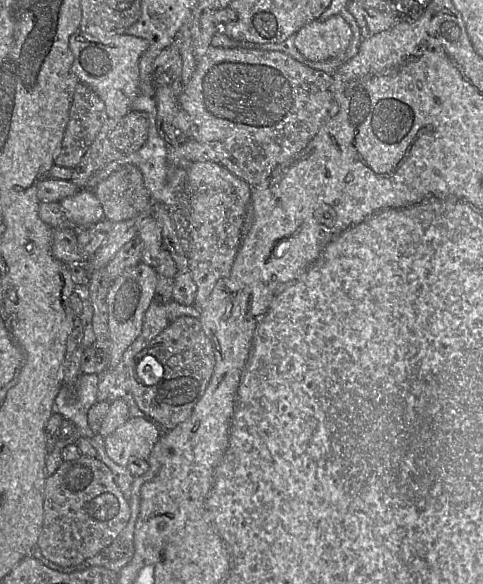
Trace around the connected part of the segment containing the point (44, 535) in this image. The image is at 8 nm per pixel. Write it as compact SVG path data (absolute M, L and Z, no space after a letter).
M84 455L63 461L55 473L46 478L44 521L37 545L43 556L57 565L81 564L99 554L119 536L130 513L129 501L103 462Z

